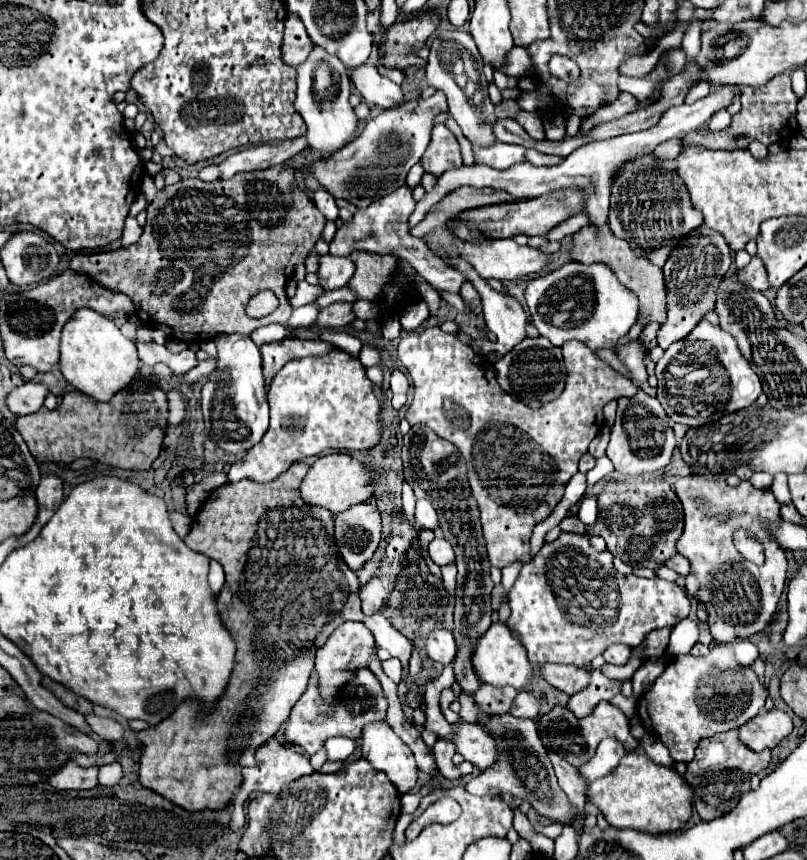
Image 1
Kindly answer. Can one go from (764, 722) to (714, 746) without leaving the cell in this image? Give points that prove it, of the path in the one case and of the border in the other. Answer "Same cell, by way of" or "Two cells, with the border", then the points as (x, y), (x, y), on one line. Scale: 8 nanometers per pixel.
Two cells, with the border (739, 728), (739, 739), (742, 740), (742, 742), (748, 748), (751, 748), (756, 752), (761, 752), (766, 748), (771, 749)

